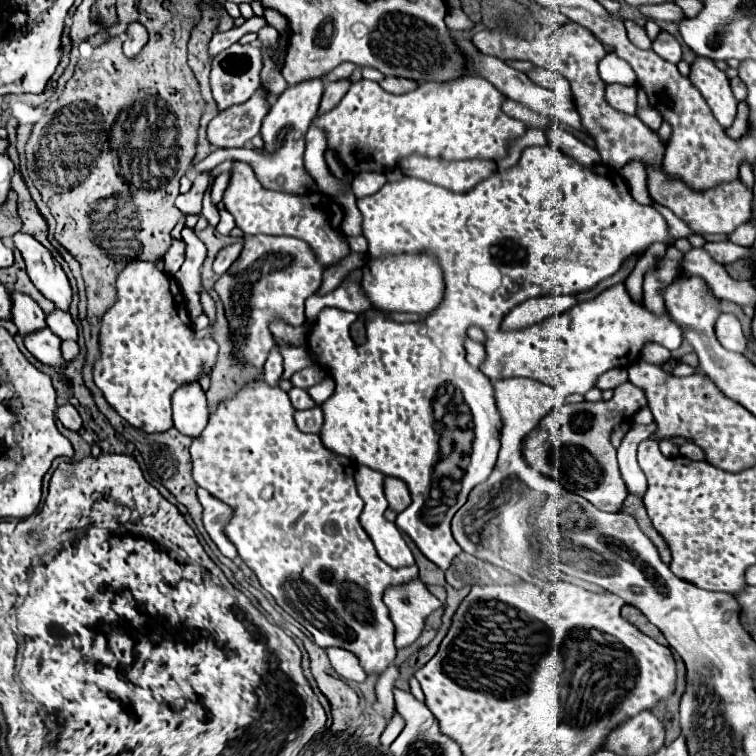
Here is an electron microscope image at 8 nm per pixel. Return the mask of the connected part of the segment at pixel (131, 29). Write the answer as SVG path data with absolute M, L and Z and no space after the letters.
M132 22L128 26L126 34L128 34L128 38L124 42L124 54L126 54L126 58L136 58L142 52L142 48L146 46L146 42L148 42L148 32L146 32L146 28L142 24Z

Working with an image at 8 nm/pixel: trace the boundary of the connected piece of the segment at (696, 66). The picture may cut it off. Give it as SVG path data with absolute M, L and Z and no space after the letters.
M696 56L688 78L700 90L700 94L706 98L716 120L722 126L730 128L732 120L736 116L738 100L732 94L730 78L726 76L726 72L720 70L714 60L704 58L704 56Z

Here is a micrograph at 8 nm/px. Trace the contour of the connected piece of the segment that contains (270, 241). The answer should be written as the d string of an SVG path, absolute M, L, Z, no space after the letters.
M266 234L246 236L240 258L214 284L228 318L232 356L238 362L250 364L262 372L270 350L278 346L274 334L270 332L270 322L282 320L290 326L302 326L304 300L318 290L322 272L324 268L318 260L314 260L308 244L298 238Z

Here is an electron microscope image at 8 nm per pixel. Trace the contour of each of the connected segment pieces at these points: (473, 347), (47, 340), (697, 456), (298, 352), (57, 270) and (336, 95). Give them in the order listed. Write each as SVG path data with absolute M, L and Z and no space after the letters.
M466 340L466 358L474 368L480 368L486 360L486 350L482 344L474 342L474 340Z
M44 328L42 332L34 332L34 336L24 338L24 344L34 358L38 358L42 364L58 370L62 380L66 384L70 384L70 378L66 376L66 360L62 358L62 348L60 348L62 340L52 330Z
M686 442L686 444L680 446L679 452L690 460L704 460L704 452L692 442Z
M284 346L280 354L284 358L284 374L282 374L284 378L292 378L296 372L314 364L314 358L306 346L292 346L292 348Z
M18 232L14 234L14 244L22 252L26 262L26 272L34 286L56 304L56 308L68 312L72 302L72 286L62 266L54 260L48 248L44 248L34 236Z
M336 80L336 82L328 82L322 102L320 102L320 112L328 112L330 108L334 108L334 104L338 104L338 100L342 100L342 96L348 92L350 88L350 80Z

